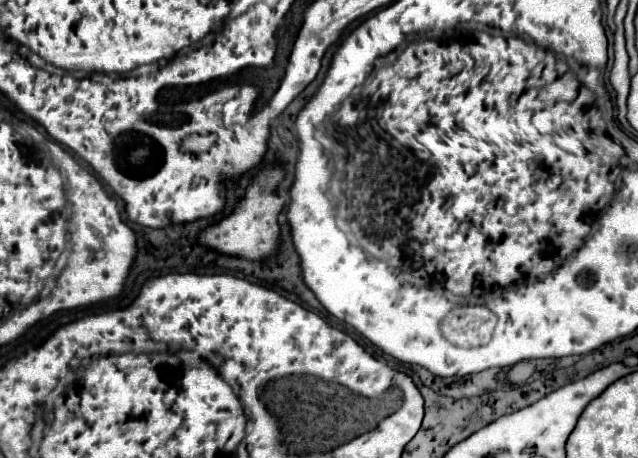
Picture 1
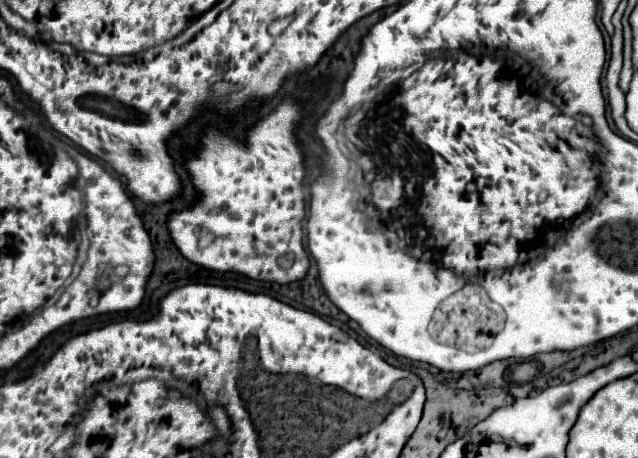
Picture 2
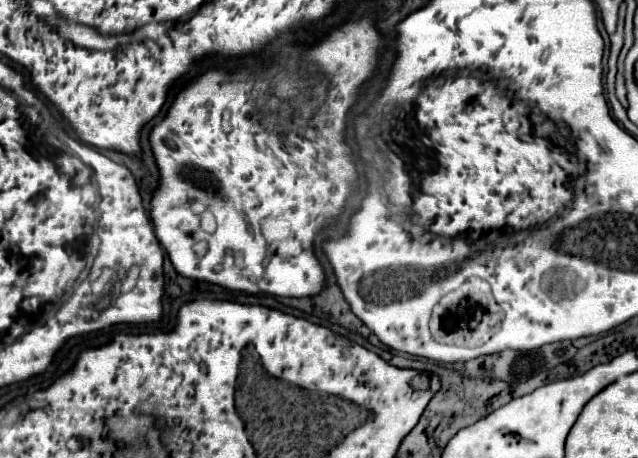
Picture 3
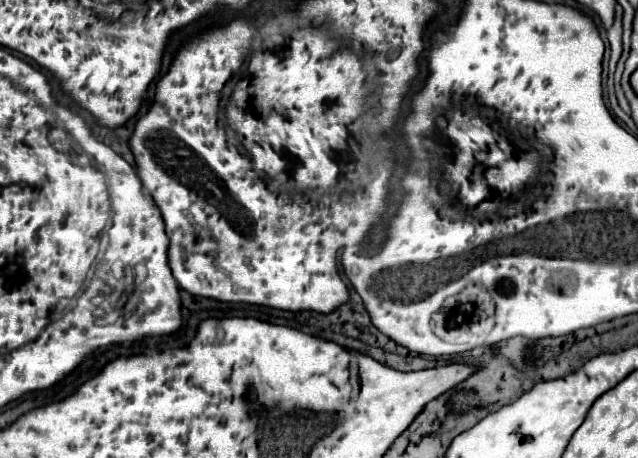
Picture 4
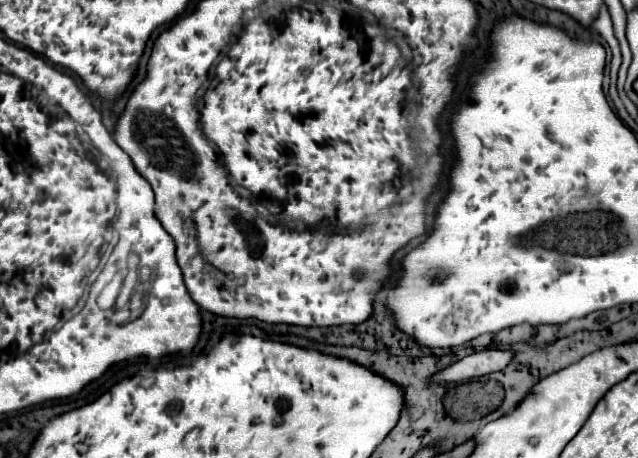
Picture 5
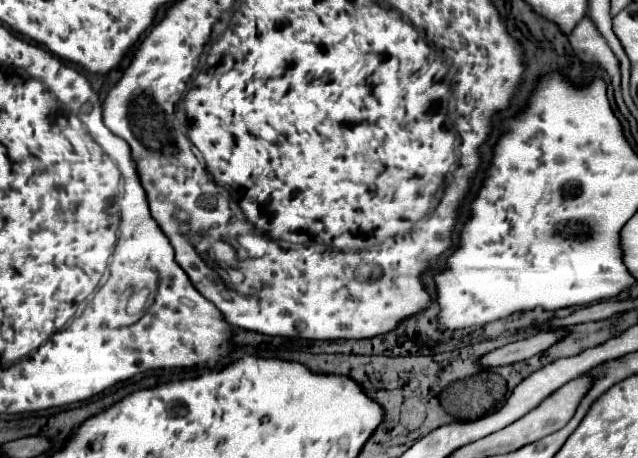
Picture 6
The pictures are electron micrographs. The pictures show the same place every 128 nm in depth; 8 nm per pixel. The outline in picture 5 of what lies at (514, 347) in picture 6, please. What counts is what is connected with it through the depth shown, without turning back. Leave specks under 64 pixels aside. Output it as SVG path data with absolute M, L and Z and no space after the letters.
M484 350L484 352L476 352L470 354L462 360L458 360L456 364L436 372L432 376L432 384L450 384L450 382L464 382L470 378L478 378L490 372L498 372L502 370L508 362L512 360L512 352L504 352L504 350Z

